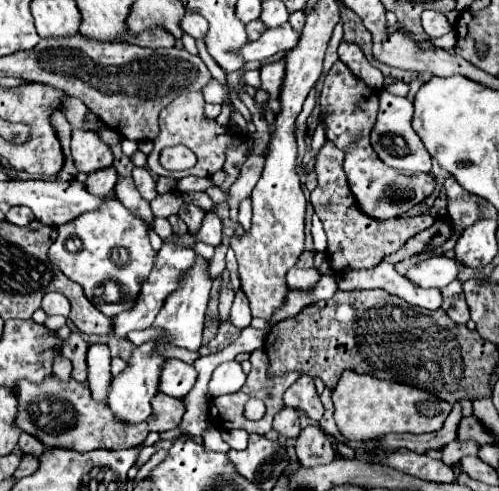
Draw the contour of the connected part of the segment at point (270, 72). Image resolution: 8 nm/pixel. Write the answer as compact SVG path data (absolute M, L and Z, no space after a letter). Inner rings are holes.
M286 59L266 63L260 69L260 81L262 81L260 89L264 89L270 95L268 105L272 113L280 113L280 89L284 83L284 73L286 73Z

